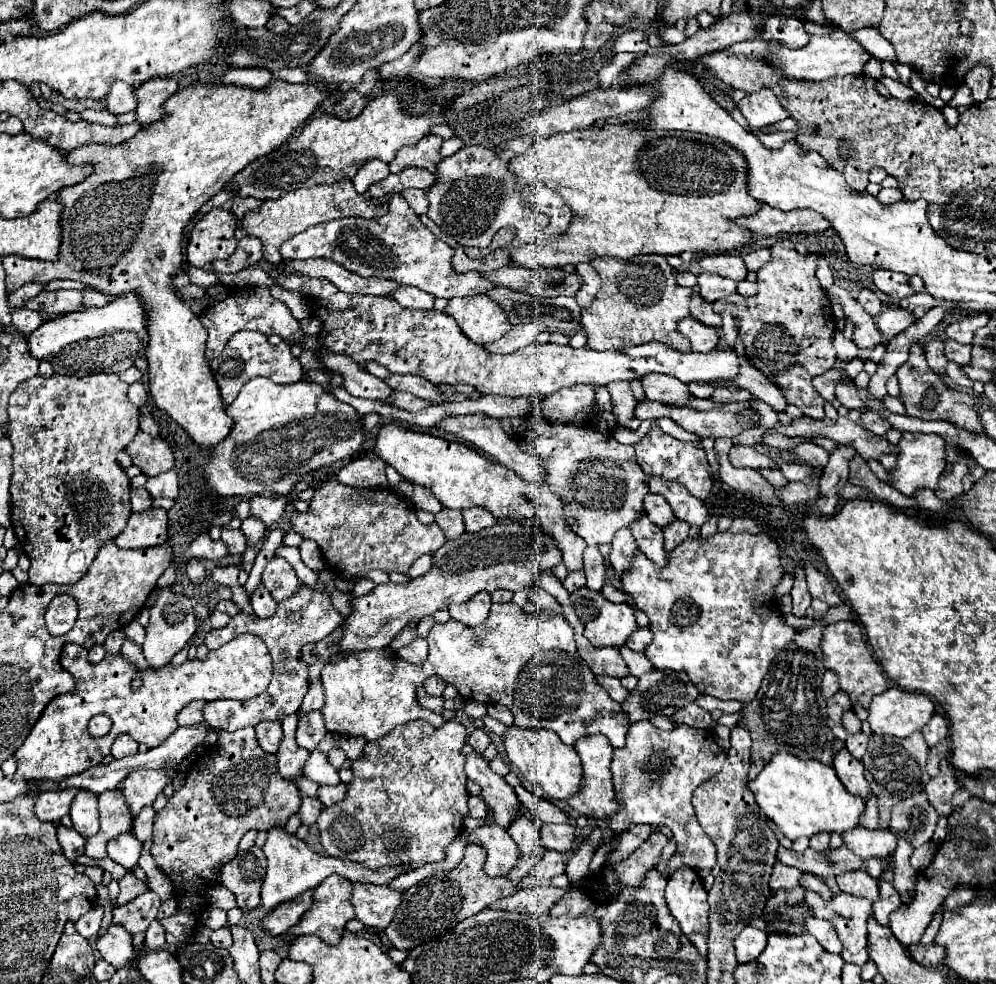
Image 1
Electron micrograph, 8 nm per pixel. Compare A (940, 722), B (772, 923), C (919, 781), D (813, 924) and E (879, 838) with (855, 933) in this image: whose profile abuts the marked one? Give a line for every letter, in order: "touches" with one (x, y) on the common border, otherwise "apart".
A: apart
B: touches (807, 903)
C: apart
D: touches (835, 929)
E: apart

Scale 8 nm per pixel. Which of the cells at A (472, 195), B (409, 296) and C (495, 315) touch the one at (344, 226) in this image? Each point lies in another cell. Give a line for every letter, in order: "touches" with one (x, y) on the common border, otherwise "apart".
A: touches (459, 272)
B: touches (419, 289)
C: touches (466, 296)

